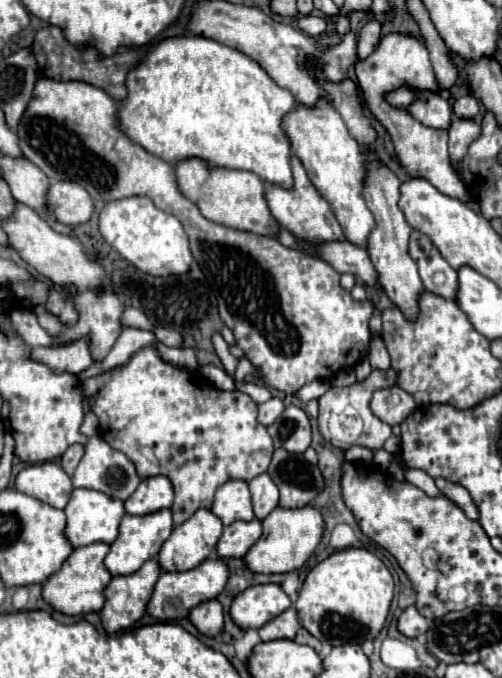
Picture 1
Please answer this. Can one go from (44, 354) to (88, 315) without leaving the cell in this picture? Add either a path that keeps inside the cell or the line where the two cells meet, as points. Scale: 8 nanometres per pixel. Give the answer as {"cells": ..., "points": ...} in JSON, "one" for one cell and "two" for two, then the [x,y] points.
{"cells":"two","points":[[59,345],[69,344],[81,335],[90,334],[93,338],[93,352],[91,355],[94,362]]}

